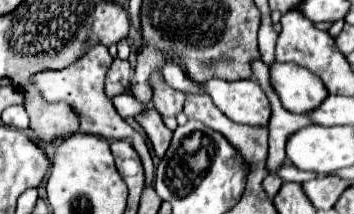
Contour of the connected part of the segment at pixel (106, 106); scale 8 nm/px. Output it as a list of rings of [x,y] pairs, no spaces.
[[[94,46],[86,52],[86,56],[82,56],[80,60],[76,60],[74,64],[70,64],[64,70],[58,72],[42,72],[38,76],[34,76],[34,84],[40,88],[42,96],[48,102],[66,102],[74,108],[74,112],[80,118],[80,130],[86,134],[94,134],[106,140],[120,140],[120,138],[132,138],[132,146],[134,150],[140,154],[142,164],[144,164],[144,172],[146,172],[146,186],[154,184],[154,164],[152,164],[152,156],[148,152],[148,146],[144,142],[144,138],[132,130],[132,126],[120,118],[120,114],[112,108],[112,100],[104,94],[104,78],[106,72],[112,64],[112,56],[108,52],[106,46]]]

